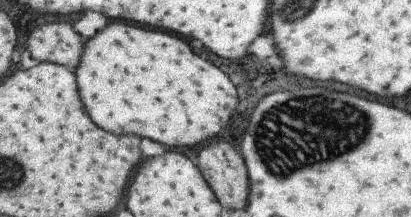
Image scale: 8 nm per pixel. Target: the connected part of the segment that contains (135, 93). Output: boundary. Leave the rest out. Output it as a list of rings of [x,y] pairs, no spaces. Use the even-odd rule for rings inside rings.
[[[121,21],[111,23],[87,41],[77,75],[83,103],[87,103],[87,111],[91,111],[91,117],[99,127],[115,131],[117,135],[137,133],[171,147],[191,147],[219,135],[231,123],[231,115],[239,103],[233,81],[211,61],[197,55],[187,41],[173,33],[169,37],[169,33]]]

